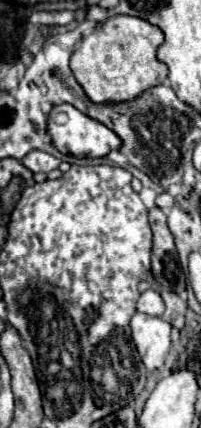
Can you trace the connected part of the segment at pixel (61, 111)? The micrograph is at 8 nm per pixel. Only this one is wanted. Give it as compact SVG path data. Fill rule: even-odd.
M71 104L53 106L53 110L49 112L49 118L47 118L47 132L53 138L53 146L61 154L73 154L73 156L79 156L79 158L103 158L111 150L117 150L119 144L121 144L117 134L113 134L107 126L91 120L89 116L85 116L83 112L79 112Z

